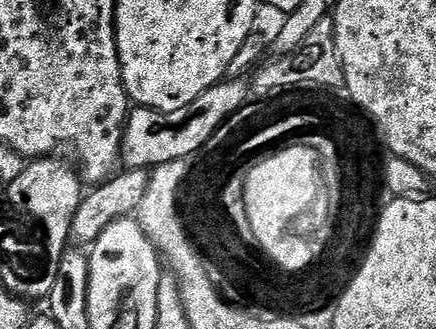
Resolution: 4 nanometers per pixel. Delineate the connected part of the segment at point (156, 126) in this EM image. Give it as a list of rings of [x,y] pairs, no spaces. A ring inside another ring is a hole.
[[[218,81],[191,104],[179,110],[134,107],[122,129],[120,153],[124,161],[127,160],[128,167],[147,170],[179,158],[188,159],[201,146],[203,148],[225,119],[239,111],[237,109],[245,100],[244,92],[235,83],[227,81]]]

